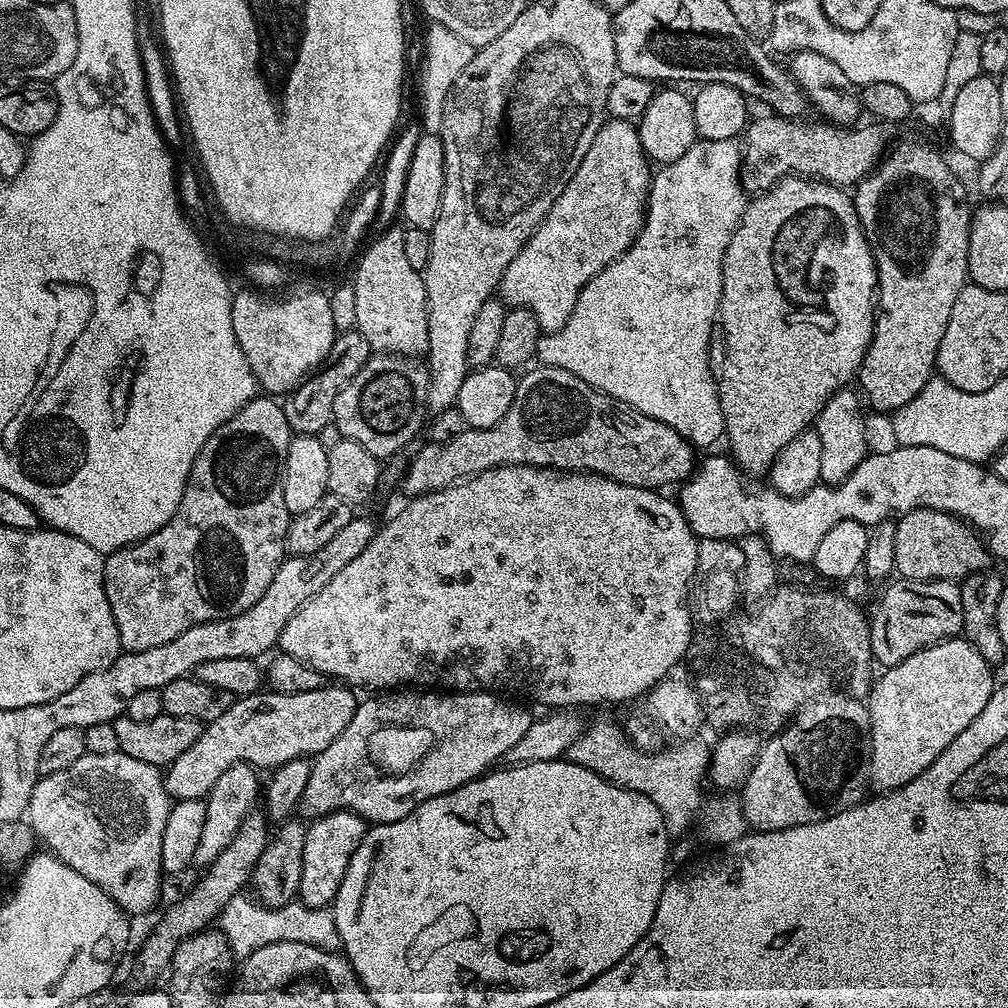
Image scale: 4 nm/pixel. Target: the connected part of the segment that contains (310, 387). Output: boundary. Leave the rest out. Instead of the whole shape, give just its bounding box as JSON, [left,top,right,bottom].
[282,331,374,436]

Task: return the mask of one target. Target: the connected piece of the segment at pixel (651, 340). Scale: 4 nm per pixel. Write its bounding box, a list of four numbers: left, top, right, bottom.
[535,139,746,446]

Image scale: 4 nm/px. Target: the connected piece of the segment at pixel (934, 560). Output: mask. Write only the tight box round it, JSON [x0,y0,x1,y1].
[894,508,990,582]

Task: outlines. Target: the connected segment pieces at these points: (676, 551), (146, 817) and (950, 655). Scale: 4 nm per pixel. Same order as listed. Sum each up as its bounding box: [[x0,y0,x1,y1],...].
[[279,464,698,710],[26,751,173,914],[867,638,994,790]]

